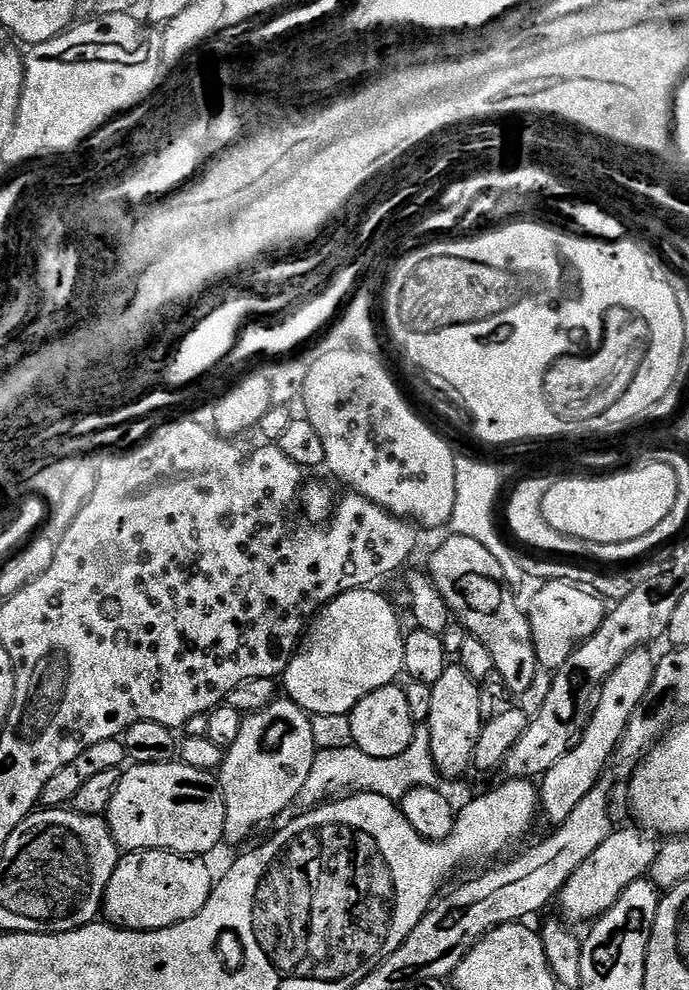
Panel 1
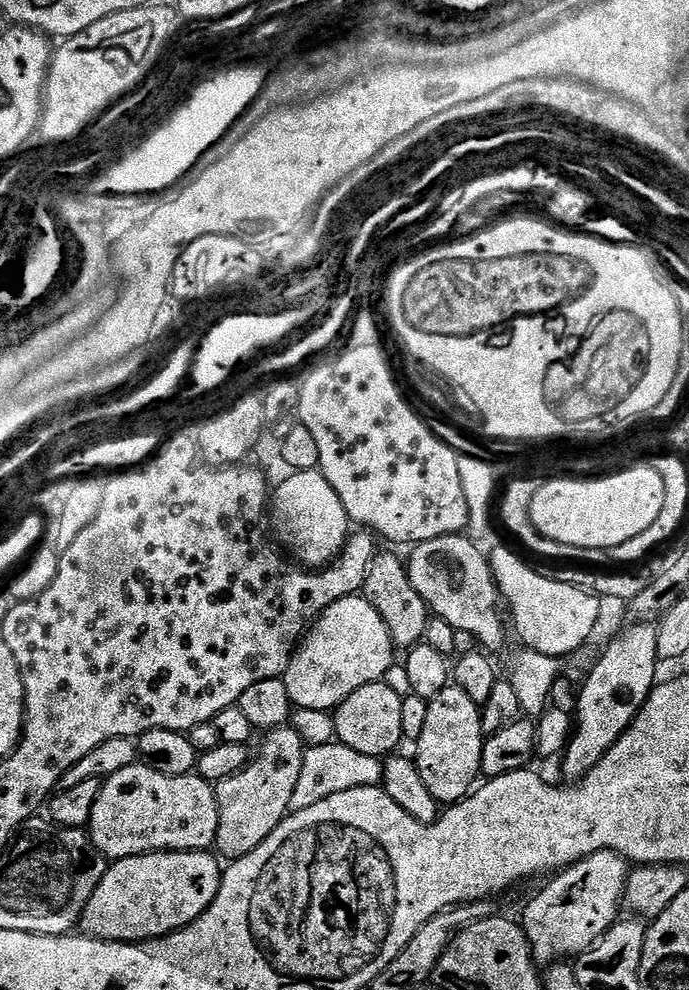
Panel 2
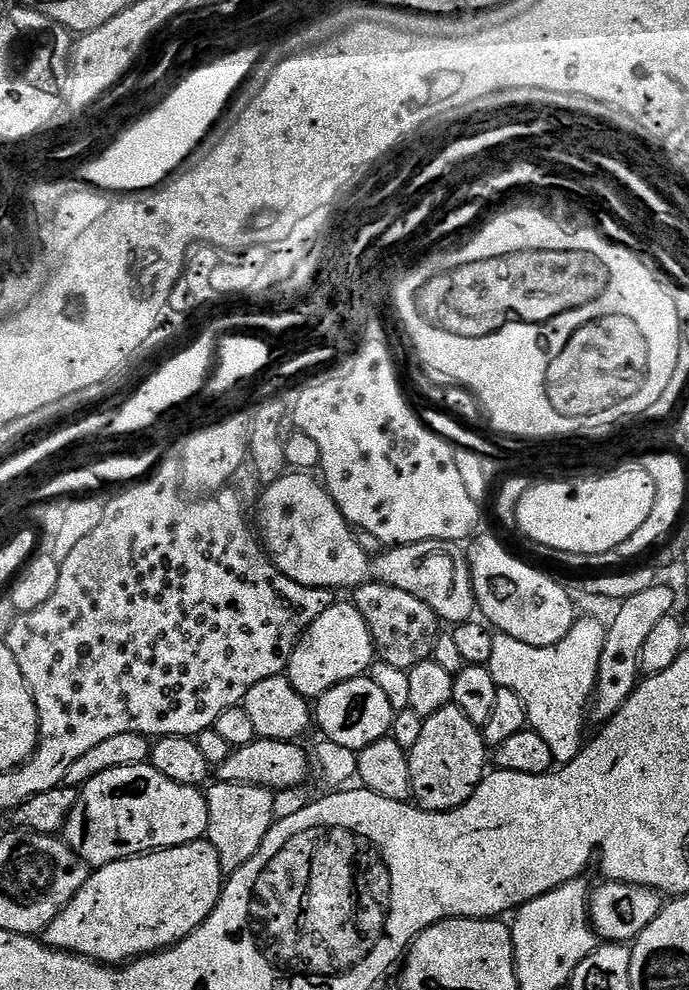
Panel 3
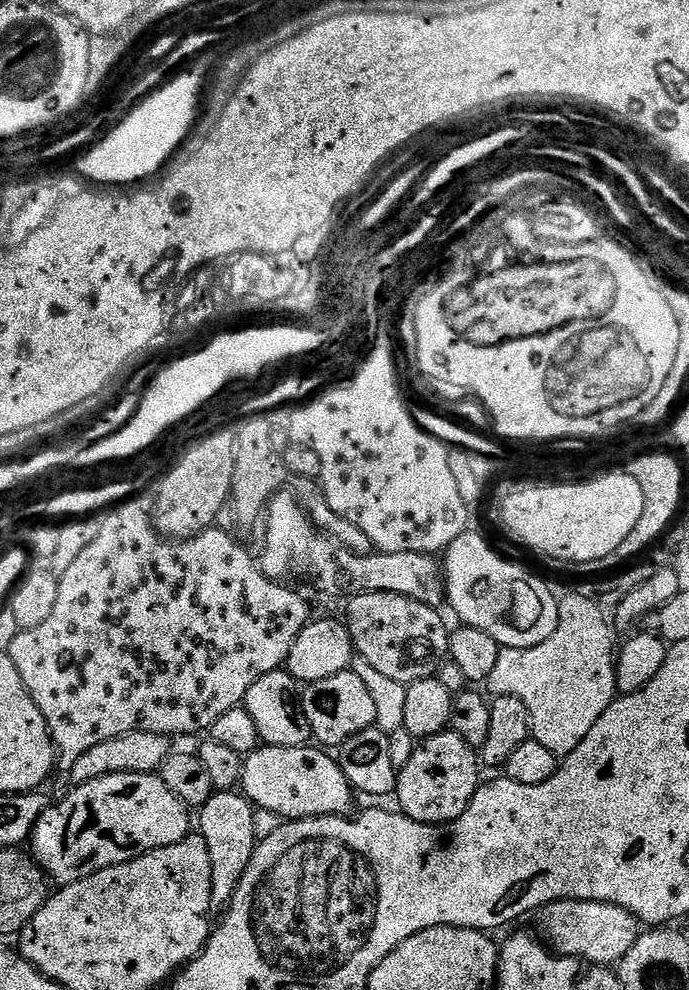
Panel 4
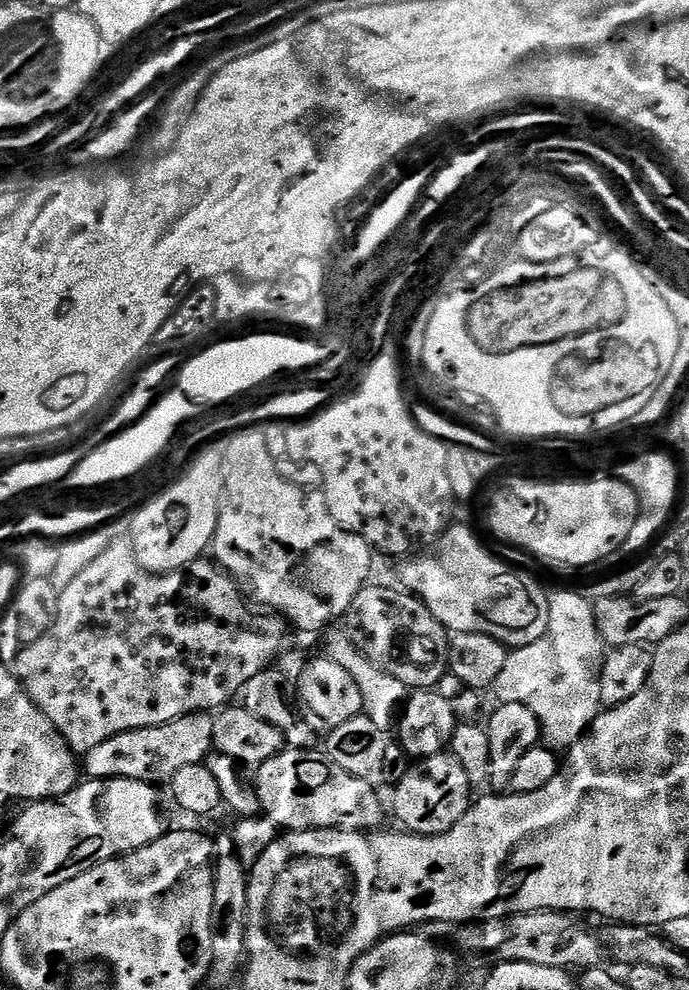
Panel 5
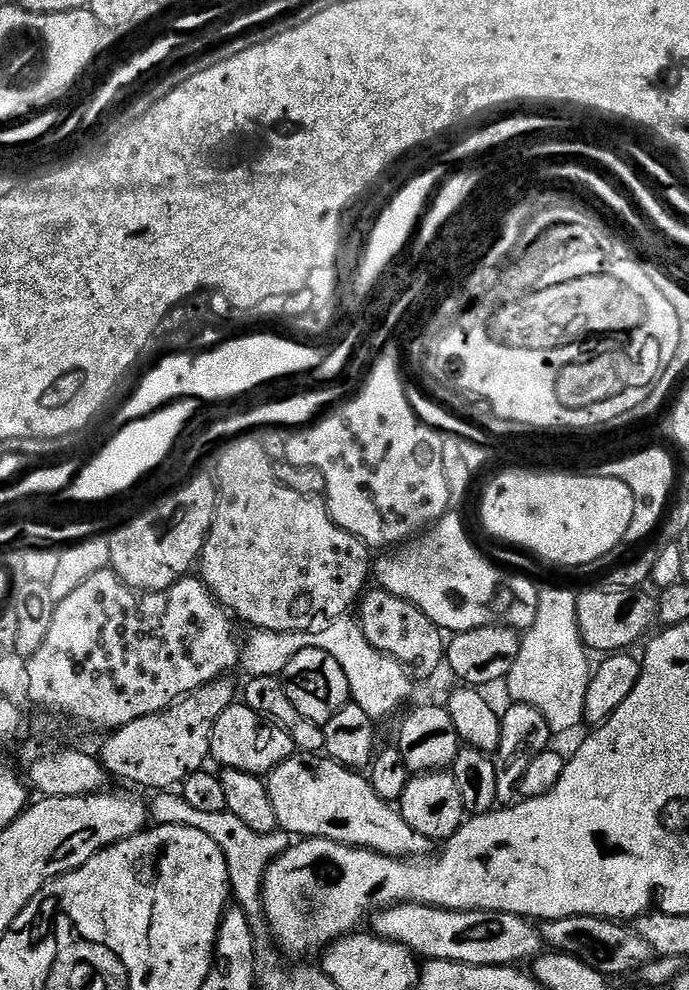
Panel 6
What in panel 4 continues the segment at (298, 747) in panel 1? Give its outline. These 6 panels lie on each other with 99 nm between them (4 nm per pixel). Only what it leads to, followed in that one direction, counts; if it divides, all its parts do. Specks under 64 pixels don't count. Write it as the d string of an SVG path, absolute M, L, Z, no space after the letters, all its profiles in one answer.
M236 790L213 791L212 796L198 810L198 835L206 842L206 850L210 850L210 884L212 886L213 909L224 910L232 903L232 896L242 882L242 874L246 874L246 866L250 866L250 858L254 858L254 850L258 843L255 834L256 811L252 801Z

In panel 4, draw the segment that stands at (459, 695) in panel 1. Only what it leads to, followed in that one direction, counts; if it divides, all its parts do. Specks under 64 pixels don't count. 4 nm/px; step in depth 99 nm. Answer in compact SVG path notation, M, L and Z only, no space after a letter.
M453 730L439 732L421 739L414 750L414 754L410 754L410 762L406 762L406 766L398 769L394 800L400 803L397 804L399 811L410 817L414 822L447 826L453 820L457 820L470 806L477 788L482 783L480 768L482 769L482 764L478 759L477 749L472 748L466 738L460 737Z

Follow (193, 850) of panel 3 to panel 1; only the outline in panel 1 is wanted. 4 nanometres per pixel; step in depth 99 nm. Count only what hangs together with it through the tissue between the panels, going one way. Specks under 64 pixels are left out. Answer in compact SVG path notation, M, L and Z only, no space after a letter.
M145 850L121 855L118 866L106 886L102 916L107 923L118 928L129 928L132 932L153 932L174 926L178 922L186 922L186 918L194 918L206 906L214 887L214 875L204 865L205 861L190 856L179 856L176 852Z

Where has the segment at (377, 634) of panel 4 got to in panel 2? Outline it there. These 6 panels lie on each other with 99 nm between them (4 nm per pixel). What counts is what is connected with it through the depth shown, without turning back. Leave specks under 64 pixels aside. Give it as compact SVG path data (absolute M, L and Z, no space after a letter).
M378 548L376 550L362 595L378 610L378 614L382 615L382 620L386 622L387 629L390 630L393 645L399 649L402 647L403 650L408 650L423 641L430 611L422 596L414 590L403 559L401 562L394 552L396 550L389 549Z

